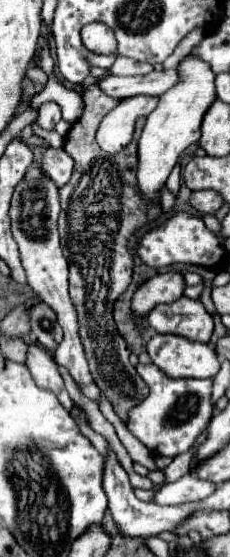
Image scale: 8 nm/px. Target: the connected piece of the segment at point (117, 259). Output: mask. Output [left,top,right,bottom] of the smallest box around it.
[58,84,162,422]

